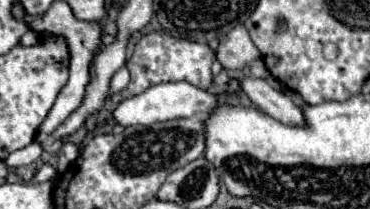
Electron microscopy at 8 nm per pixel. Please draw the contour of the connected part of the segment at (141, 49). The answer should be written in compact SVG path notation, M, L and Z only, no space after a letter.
M151 31L139 39L139 43L133 49L131 59L127 61L127 67L131 71L131 81L129 85L115 93L111 99L115 103L123 101L125 97L133 97L143 93L145 89L167 83L167 81L187 81L199 89L209 89L213 85L213 75L211 75L211 63L213 63L215 53L207 43L195 43L195 41L185 41L185 39L175 39L163 31Z

